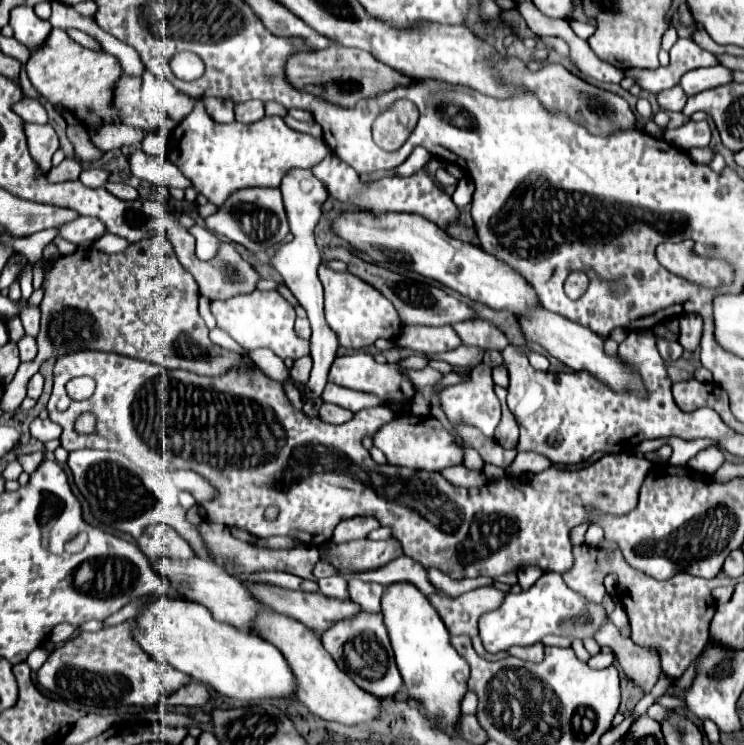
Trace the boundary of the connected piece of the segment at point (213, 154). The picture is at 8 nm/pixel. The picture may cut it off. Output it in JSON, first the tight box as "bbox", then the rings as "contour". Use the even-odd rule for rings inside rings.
{"bbox":[166,102,330,206],"contour":[[[196,102],[194,110],[166,138],[166,158],[216,206],[244,186],[278,188],[290,168],[312,168],[326,154],[330,150],[322,138],[288,128],[280,116],[264,116],[254,124],[218,124],[208,116],[202,102]]]}

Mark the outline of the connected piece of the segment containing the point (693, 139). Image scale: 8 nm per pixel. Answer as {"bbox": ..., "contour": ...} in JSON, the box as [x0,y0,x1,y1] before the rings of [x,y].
{"bbox":[664,120,712,150],"contour":[[[688,120],[680,128],[666,130],[666,134],[664,134],[664,138],[668,142],[672,142],[674,146],[678,144],[682,150],[688,150],[688,148],[694,147],[707,147],[710,144],[711,137],[712,131],[708,128],[708,122],[706,120],[702,120],[702,122]]]}

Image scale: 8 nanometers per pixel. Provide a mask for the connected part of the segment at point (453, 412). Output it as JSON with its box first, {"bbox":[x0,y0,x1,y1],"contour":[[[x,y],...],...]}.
{"bbox":[440,364,500,436],"contour":[[[478,364],[476,368],[472,368],[470,382],[462,382],[462,384],[454,384],[450,388],[444,388],[440,392],[440,398],[442,398],[442,408],[448,416],[448,420],[452,424],[458,424],[458,422],[472,424],[472,426],[480,428],[486,436],[494,436],[494,430],[500,422],[500,402],[492,390],[492,386],[494,386],[494,382],[490,376],[490,366]]]}

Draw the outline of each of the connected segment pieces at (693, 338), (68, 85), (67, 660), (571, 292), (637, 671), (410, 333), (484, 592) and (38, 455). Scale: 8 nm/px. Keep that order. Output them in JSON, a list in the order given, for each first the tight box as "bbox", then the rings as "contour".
[{"bbox":[680,314,702,352],"contour":[[[682,314],[680,316],[680,344],[684,350],[694,352],[700,346],[702,338],[702,318],[696,314]]]},{"bbox":[26,28,122,128],"contour":[[[54,28],[39,49],[33,50],[26,64],[26,72],[32,86],[44,94],[52,104],[58,102],[70,110],[82,120],[84,128],[96,128],[102,124],[118,122],[118,112],[110,104],[112,100],[112,84],[120,78],[122,68],[120,62],[110,56],[108,52],[94,52],[88,48],[82,48],[78,42],[74,42],[66,30]]]},{"bbox":[38,622,190,712],"contour":[[[128,622],[98,632],[80,632],[64,646],[56,648],[38,670],[40,686],[56,698],[68,704],[98,708],[136,704],[155,706],[143,708],[166,712],[165,699],[188,680],[190,678],[186,674],[176,670],[168,662],[158,664],[152,656],[144,654],[144,650],[140,650],[140,646],[136,644],[132,626]]]},{"bbox":[564,272,588,300],"contour":[[[572,272],[572,274],[566,278],[564,290],[566,290],[568,298],[572,298],[572,300],[580,298],[586,288],[588,288],[588,276],[586,276],[584,272]]]},{"bbox":[598,624,664,694],"contour":[[[612,624],[600,630],[598,640],[614,652],[624,674],[638,688],[642,688],[644,694],[648,694],[654,688],[654,684],[658,682],[658,678],[664,674],[660,670],[660,656],[656,648],[636,646],[630,638],[622,638]]]},{"bbox":[396,326,462,354],"contour":[[[404,326],[400,338],[396,338],[396,344],[422,354],[448,352],[462,346],[460,336],[456,334],[456,330],[452,330],[452,326],[440,326],[440,328]]]},{"bbox":[430,588,504,636],"contour":[[[476,588],[458,598],[450,598],[444,594],[430,596],[430,604],[440,614],[442,622],[450,636],[478,636],[478,618],[488,610],[496,610],[500,602],[504,602],[504,592],[490,588]]]},{"bbox":[18,450,44,472],"contour":[[[38,450],[38,452],[32,452],[32,454],[26,454],[26,456],[20,456],[18,458],[20,462],[22,462],[22,466],[24,466],[24,472],[34,472],[36,468],[38,468],[38,464],[44,460],[44,454]]]}]

